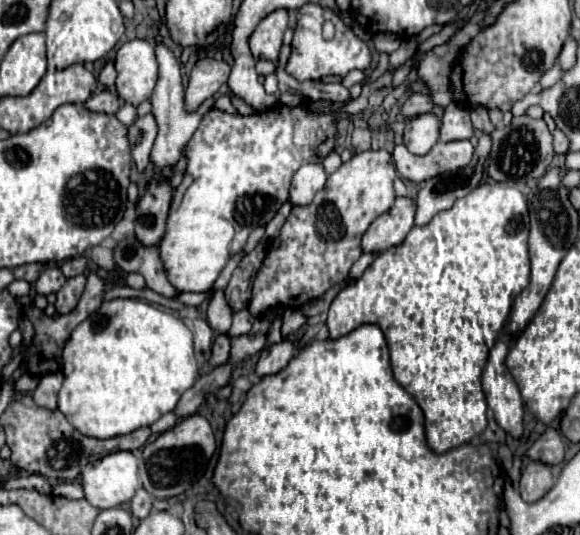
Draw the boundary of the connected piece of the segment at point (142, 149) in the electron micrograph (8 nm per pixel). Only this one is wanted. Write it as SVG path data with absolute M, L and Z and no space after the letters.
M152 113L146 116L138 116L128 126L128 142L130 142L130 154L138 168L138 172L144 172L144 168L150 162L150 150L154 144L154 138L158 134L158 126Z

